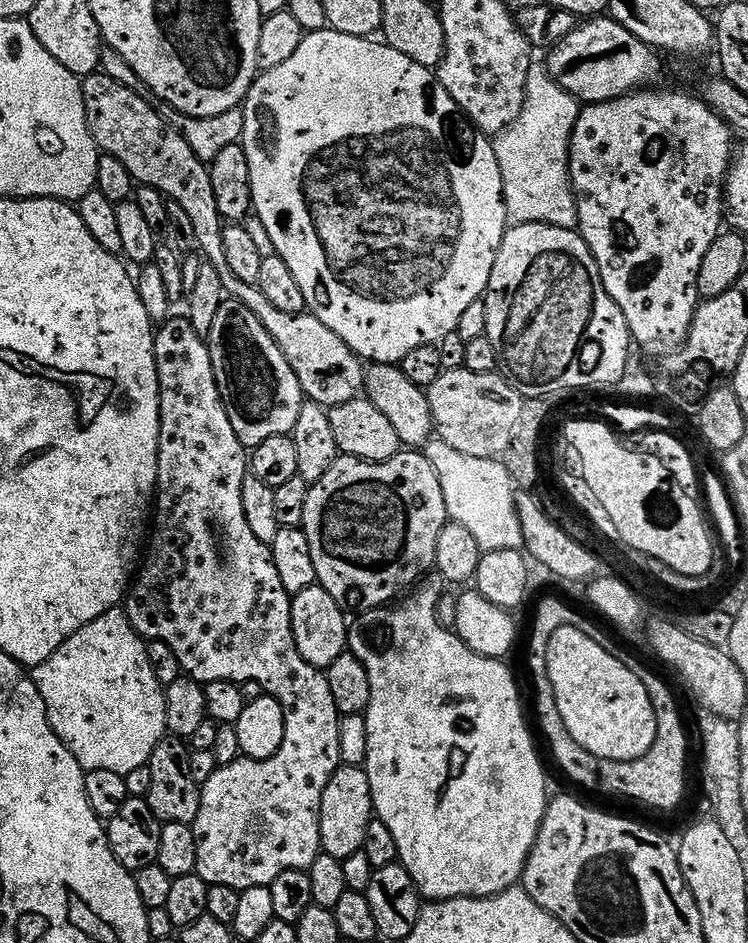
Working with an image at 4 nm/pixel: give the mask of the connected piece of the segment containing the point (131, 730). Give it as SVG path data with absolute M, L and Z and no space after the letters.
M123 611L103 612L94 622L82 626L46 662L31 669L30 678L46 702L46 714L54 734L74 754L81 768L91 770L101 768L127 777L128 772L136 772L147 765L152 752L165 739L168 727L168 705L162 685L148 663L146 644L128 622Z

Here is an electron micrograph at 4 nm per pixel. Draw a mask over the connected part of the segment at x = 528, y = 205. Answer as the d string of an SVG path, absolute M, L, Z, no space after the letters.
M533 70L528 73L528 92L524 95L522 114L495 141L496 168L500 171L500 188L504 191L504 208L513 225L551 224L553 228L575 229L578 213L570 187L570 141L582 104L575 96L565 92L547 71L544 72Z

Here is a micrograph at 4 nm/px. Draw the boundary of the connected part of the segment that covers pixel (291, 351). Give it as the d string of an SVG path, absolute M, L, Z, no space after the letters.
M292 314L285 324L274 328L274 335L282 354L294 370L298 382L302 386L305 397L311 403L325 406L345 404L347 400L355 400L361 395L366 375L365 361L353 352L330 326L322 326L318 318L310 314Z

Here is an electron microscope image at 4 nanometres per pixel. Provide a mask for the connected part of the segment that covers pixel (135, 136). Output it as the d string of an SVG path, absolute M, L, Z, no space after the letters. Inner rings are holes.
M93 74L83 77L82 80L84 114L88 118L88 127L97 145L107 155L121 160L133 181L157 188L169 201L179 203L185 216L193 220L197 249L204 251L204 256L210 263L223 265L226 224L214 198L209 169L192 154L192 149L186 146L183 135L179 131L171 132L164 125L163 118L142 97L135 96L128 88L123 88L114 77L100 75ZM176 152L180 152L182 159L188 160L188 172L184 169L183 162L176 160Z

